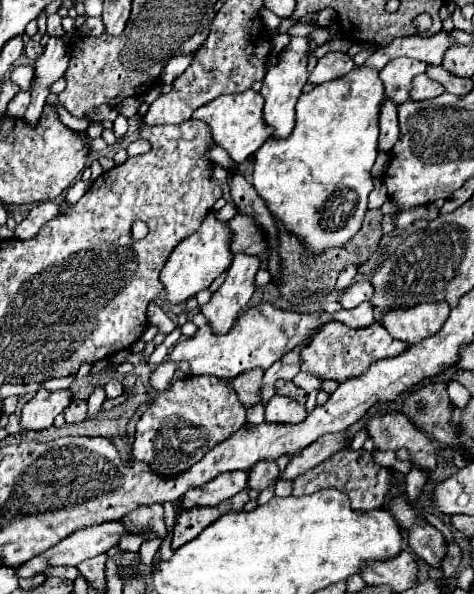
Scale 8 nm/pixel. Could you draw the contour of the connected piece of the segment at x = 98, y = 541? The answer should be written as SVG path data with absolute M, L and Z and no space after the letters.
M122 520L102 522L98 526L86 526L70 534L70 538L64 538L60 544L52 546L44 554L34 556L22 568L16 568L16 574L22 578L30 578L38 572L44 572L48 564L78 566L88 558L106 554L112 546L118 546L118 542L124 536L130 536L130 534L126 534L126 526L122 526Z

